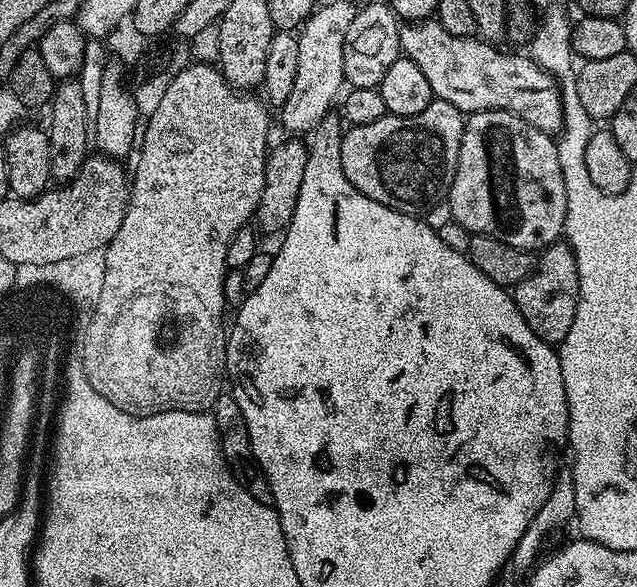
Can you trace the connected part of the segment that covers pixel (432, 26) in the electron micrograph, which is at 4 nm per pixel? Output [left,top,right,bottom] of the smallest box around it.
[400,20,564,135]

